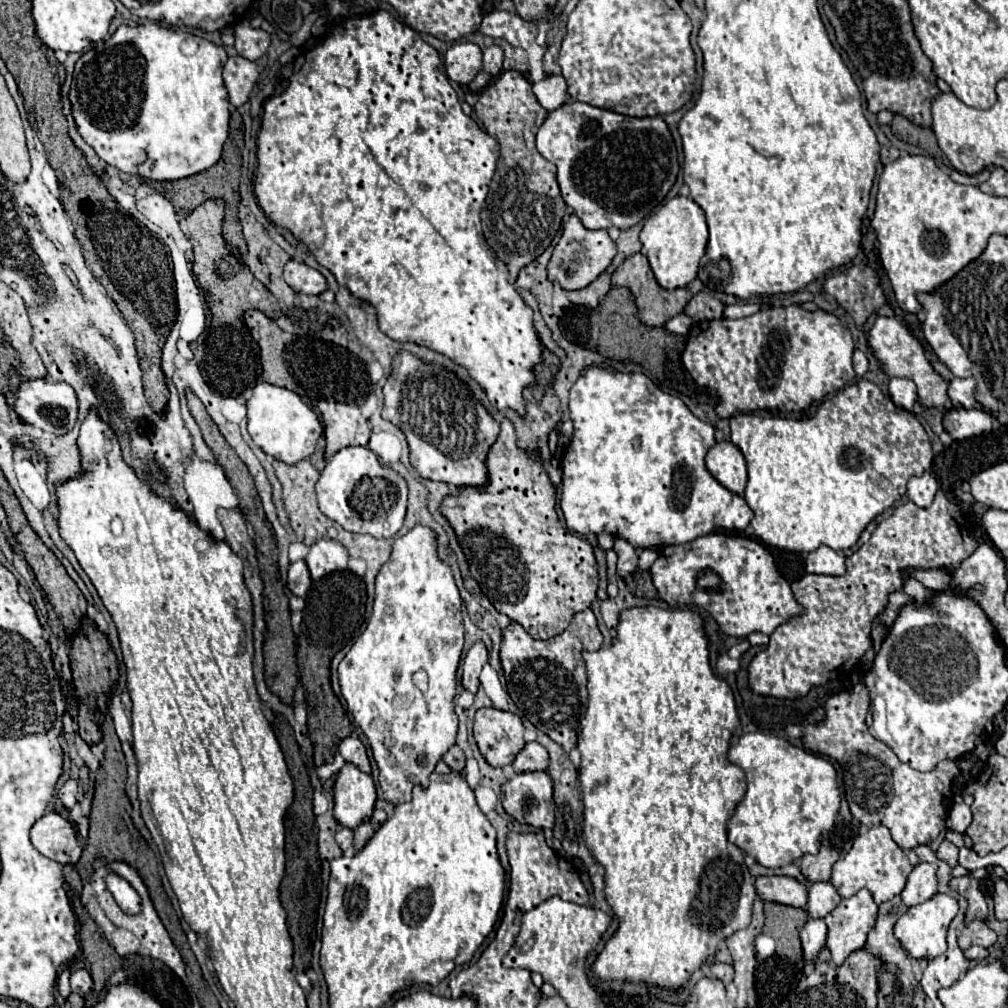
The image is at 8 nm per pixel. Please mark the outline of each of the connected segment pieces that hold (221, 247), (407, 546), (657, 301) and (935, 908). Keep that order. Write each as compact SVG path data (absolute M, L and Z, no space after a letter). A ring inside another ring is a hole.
M207 200L205 204L201 204L199 208L195 208L189 216L185 216L181 220L181 230L183 234L189 238L189 242L193 244L193 274L197 278L197 284L201 286L205 300L209 304L209 312L211 312L211 326L207 330L205 336L205 352L203 352L203 360L199 364L201 376L203 380L217 392L221 392L223 396L239 396L243 390L253 388L261 376L261 364L259 364L259 346L253 346L253 338L247 330L245 324L241 324L243 314L247 310L261 310L265 316L269 318L277 318L281 314L277 298L249 272L249 268L239 262L233 254L229 254L225 240L221 236L221 222L223 222L223 200Z
M417 524L405 536L401 536L401 538L395 540L391 558L379 570L375 586L377 586L377 596L375 596L373 616L371 616L365 632L351 646L351 650L347 652L347 656L341 660L341 664L339 664L339 684L341 684L341 694L343 694L345 702L347 702L347 710L351 712L353 720L363 730L363 734L367 736L367 742L371 746L373 758L375 758L377 768L379 768L379 784L381 784L383 796L391 804L399 804L399 802L409 802L413 786L429 786L429 776L433 774L437 762L441 762L441 754L445 754L445 750L449 750L455 744L459 718L457 718L455 708L453 708L453 698L455 698L455 686L457 686L455 674L457 674L457 666L459 666L461 652L463 652L463 616L461 616L461 604L463 604L463 600L461 600L459 590L455 586L451 568L443 560L439 560L439 556L437 556L437 544L435 544L433 530L429 530L429 528L421 526L421 524Z
M633 254L629 256L615 272L613 272L613 284L615 286L625 286L633 292L635 296L635 304L639 310L639 320L647 326L663 326L667 320L671 320L673 316L677 316L679 312L683 312L685 304L691 300L691 292L687 288L677 288L677 290L665 290L657 284L649 262L643 254Z
M937 894L933 898L929 898L927 902L923 904L917 904L917 906L911 906L903 916L899 916L899 920L895 922L895 928L893 928L893 934L895 938L901 942L901 948L913 956L913 958L935 958L939 954L943 954L947 950L947 942L945 942L945 934L947 934L947 928L951 924L951 920L955 918L959 906L957 906L957 900L947 896L947 894Z

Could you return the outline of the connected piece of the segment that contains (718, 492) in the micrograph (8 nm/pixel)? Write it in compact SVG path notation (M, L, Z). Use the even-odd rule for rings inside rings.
M591 366L587 368L587 372L571 386L569 392L569 416L575 424L575 432L571 438L571 444L567 448L567 454L563 458L563 494L561 494L561 510L565 514L565 522L571 530L579 532L579 534L601 534L601 532L609 532L613 536L625 538L627 542L631 542L635 548L653 548L653 546L667 546L667 544L687 544L699 536L705 536L709 532L713 532L715 528L725 528L725 530L737 530L743 532L751 518L753 512L747 506L743 496L737 496L733 492L729 492L727 488L723 488L705 468L705 454L707 450L715 444L715 436L713 436L713 426L707 422L701 422L699 418L695 418L691 414L691 410L675 396L661 392L647 376L643 376L641 372L637 374L621 374L621 372L607 372L601 366ZM639 440L641 448L633 448L633 442Z

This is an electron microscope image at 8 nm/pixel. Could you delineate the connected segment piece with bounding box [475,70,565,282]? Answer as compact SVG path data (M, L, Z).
M503 70L481 94L475 112L485 132L501 146L497 170L489 184L489 196L481 210L483 234L491 250L507 264L509 282L515 282L519 270L541 256L551 244L565 214L555 166L541 158L535 148L535 134L547 118L547 110L541 108L531 90L531 82L521 72Z

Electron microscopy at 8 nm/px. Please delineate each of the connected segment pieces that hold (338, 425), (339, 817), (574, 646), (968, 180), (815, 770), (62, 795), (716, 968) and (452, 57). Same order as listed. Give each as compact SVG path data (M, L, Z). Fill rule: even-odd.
M321 400L317 410L323 418L325 430L325 460L329 460L335 452L347 446L367 446L369 442L369 422L361 416L357 406L327 402Z
M345 764L333 788L333 816L341 826L355 830L373 814L377 794L373 778L353 764Z
M585 608L577 612L567 626L565 632L549 638L549 640L535 640L531 638L525 628L517 622L511 622L501 632L501 666L507 680L507 692L515 706L529 718L529 722L545 732L551 740L563 746L565 752L575 748L577 744L577 732L579 732L579 720L585 716L587 710L587 676L585 676L585 662L583 662L583 650L599 650L603 642L603 636L599 632L597 618L591 608ZM555 670L565 672L565 684L559 688L555 682Z
M953 169L950 174L950 177L954 182L963 185L978 185L981 182L987 180L989 176L990 176L990 171L987 169L983 170L982 172L976 175L967 175L965 173Z
M761 732L741 736L739 742L729 748L729 760L743 768L747 776L747 792L727 826L729 842L739 846L747 856L753 856L765 868L781 868L805 854L817 854L821 836L833 828L841 800L837 788L837 772L831 762L803 748L791 746L783 738Z
M67 780L61 788L59 788L59 792L57 792L57 796L59 796L59 800L63 802L63 806L67 808L67 810L71 810L73 806L75 806L75 794L78 792L78 782L75 780Z
M715 962L715 964L711 966L711 974L713 974L713 978L721 980L723 984L729 984L729 982L733 980L733 966L729 966L729 964L721 964L721 962Z
M455 42L445 54L447 76L459 84L469 84L481 70L481 48L473 42Z

